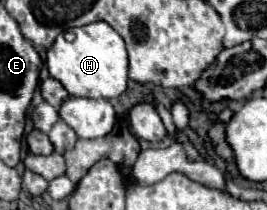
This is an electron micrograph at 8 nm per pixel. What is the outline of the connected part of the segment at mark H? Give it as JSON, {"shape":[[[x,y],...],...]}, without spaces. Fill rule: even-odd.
{"shape":[[[104,21],[67,29],[59,34],[46,53],[46,67],[50,77],[60,81],[72,97],[112,99],[120,97],[126,91],[126,81],[128,81],[126,45],[122,37],[118,37],[118,33]],[[65,32],[72,33],[74,41],[66,41]]]}

